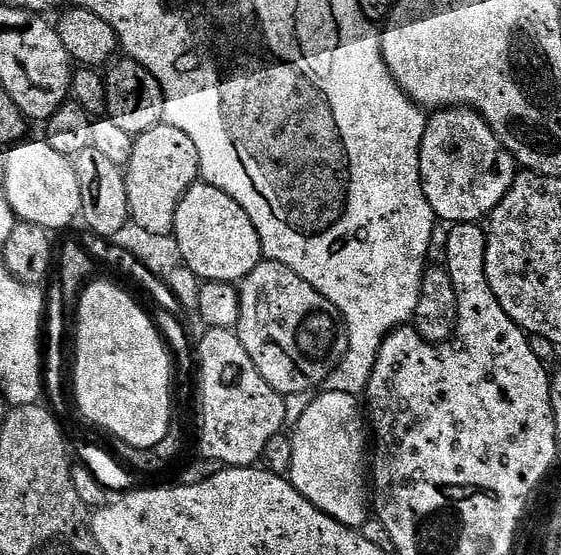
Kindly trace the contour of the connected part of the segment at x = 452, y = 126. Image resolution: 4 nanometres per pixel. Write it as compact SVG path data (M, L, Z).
M452 106L436 111L428 119L419 147L419 181L423 184L423 193L429 206L440 221L447 220L451 224L479 222L503 201L505 194L515 183L517 169L514 160L516 157L508 151L505 144L503 149L499 140L502 139L491 129L490 123L470 108Z

